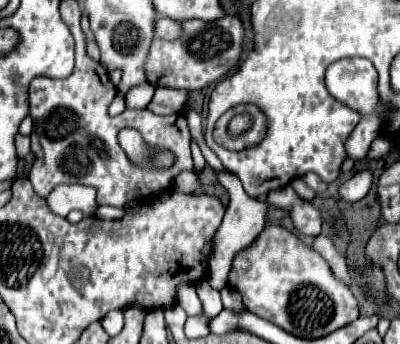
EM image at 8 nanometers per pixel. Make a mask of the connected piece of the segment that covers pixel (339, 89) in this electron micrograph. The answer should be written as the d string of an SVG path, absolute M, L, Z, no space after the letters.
M346 58L346 60L338 60L334 62L328 70L326 70L326 88L328 92L344 102L344 104L352 104L354 110L362 112L362 122L354 128L354 132L348 136L348 140L344 142L346 148L346 158L350 160L362 160L370 148L370 142L380 134L380 100L378 100L378 92L376 92L376 80L378 74L374 70L374 66L366 60L366 58Z

